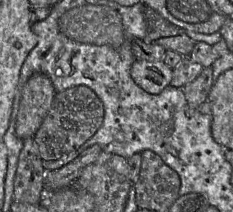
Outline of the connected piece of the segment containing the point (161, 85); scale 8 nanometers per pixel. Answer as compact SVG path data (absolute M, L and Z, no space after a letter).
M135 60L131 68L135 83L150 94L159 94L170 85L173 69L164 61Z

